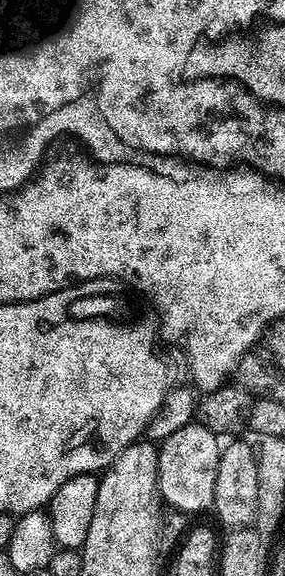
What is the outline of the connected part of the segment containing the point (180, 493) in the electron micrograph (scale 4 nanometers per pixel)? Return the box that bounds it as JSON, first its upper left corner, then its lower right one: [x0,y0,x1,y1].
[158,421,221,513]

